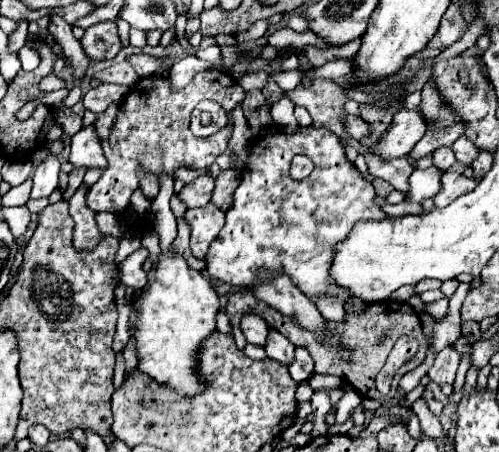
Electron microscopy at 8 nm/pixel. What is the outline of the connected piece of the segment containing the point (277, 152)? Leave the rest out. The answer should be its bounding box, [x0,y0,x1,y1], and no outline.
[204,127,386,301]

